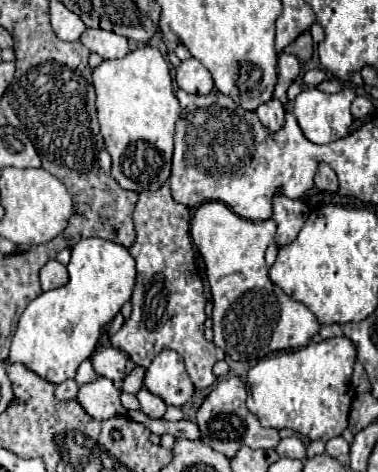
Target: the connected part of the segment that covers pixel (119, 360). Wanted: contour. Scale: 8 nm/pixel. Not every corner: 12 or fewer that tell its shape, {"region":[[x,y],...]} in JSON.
{"region":[[101,347],[91,357],[95,373],[121,385],[125,353]]}

